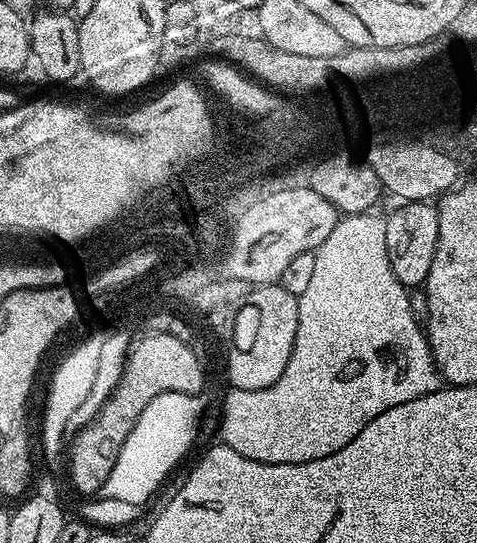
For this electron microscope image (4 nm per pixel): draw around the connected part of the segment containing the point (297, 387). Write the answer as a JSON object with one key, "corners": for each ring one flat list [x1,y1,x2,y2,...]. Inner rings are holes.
{"corners":[[367,212,339,217,328,238,313,251,316,269,308,288,298,295,296,344,280,380,263,390,230,388,226,399,221,399,221,441,240,456,263,464,300,464,332,456,332,452,356,440,380,412,439,389,440,375,434,367,430,343,412,312,407,287,392,276,392,264,388,264,388,248,384,248,386,218,376,215]]}

